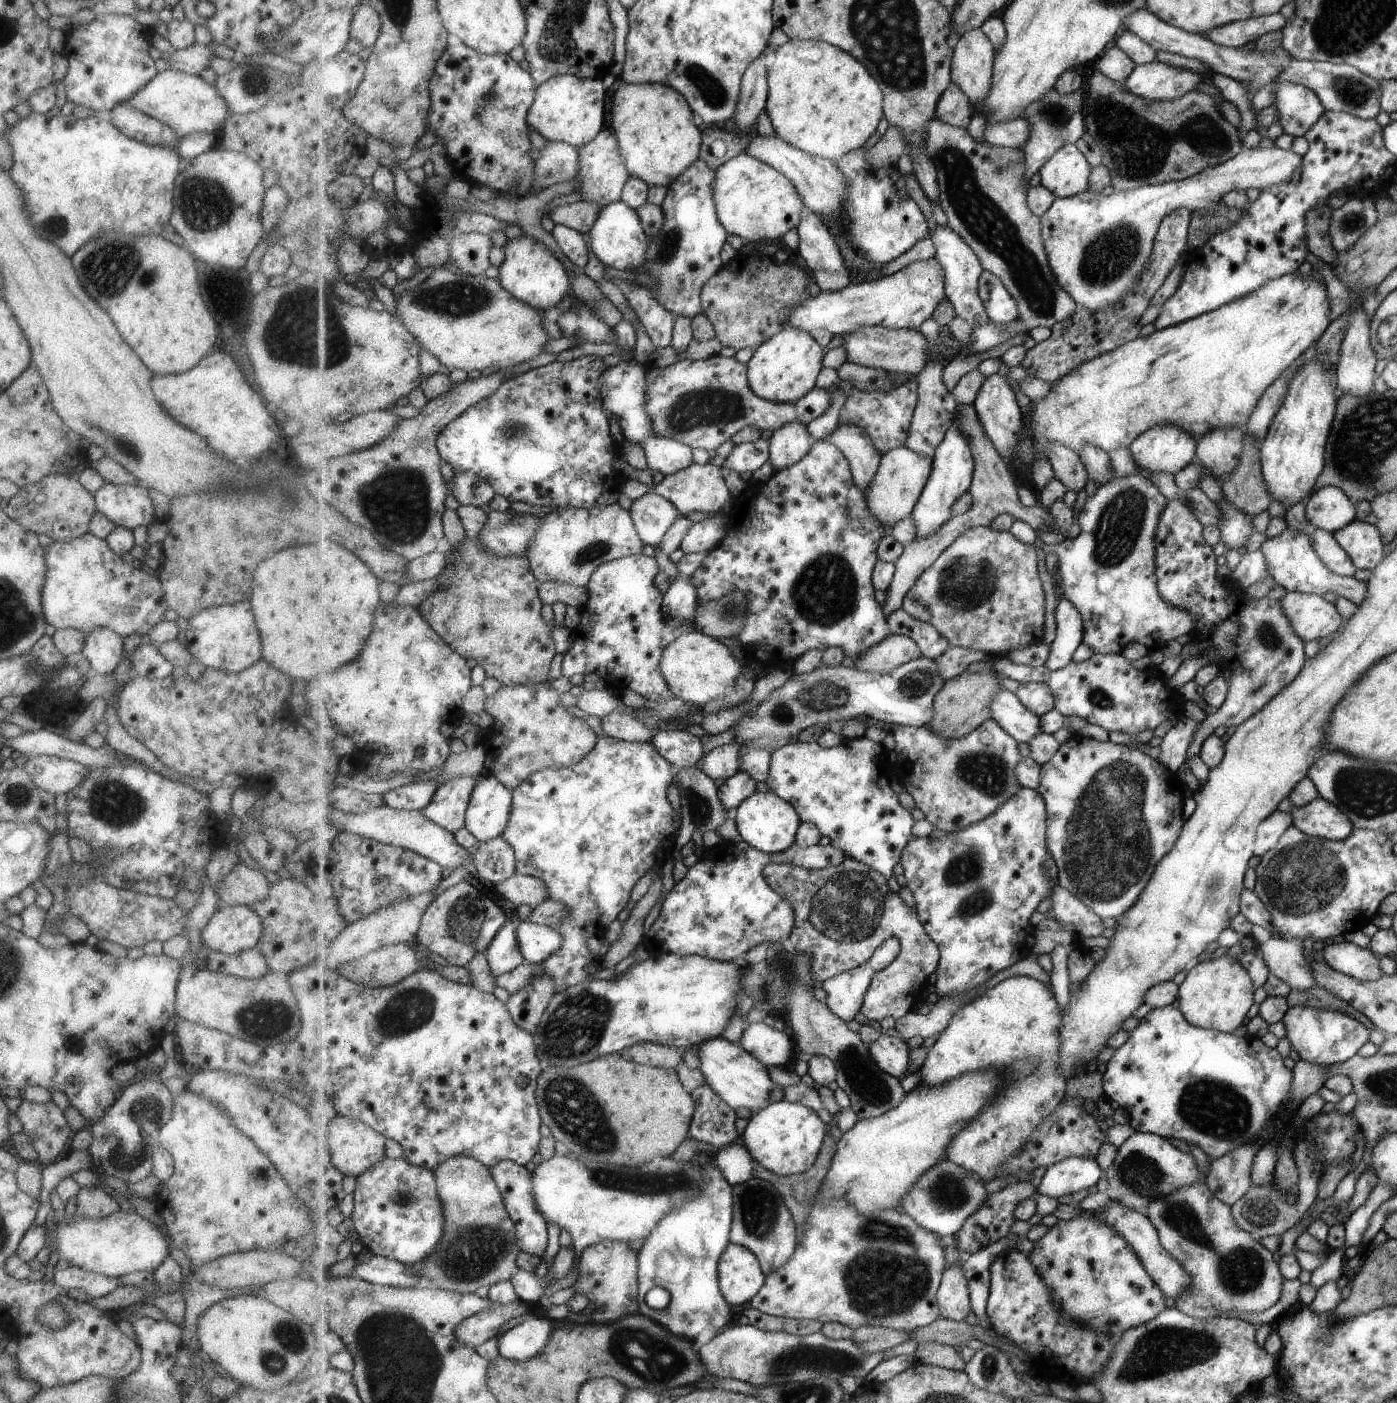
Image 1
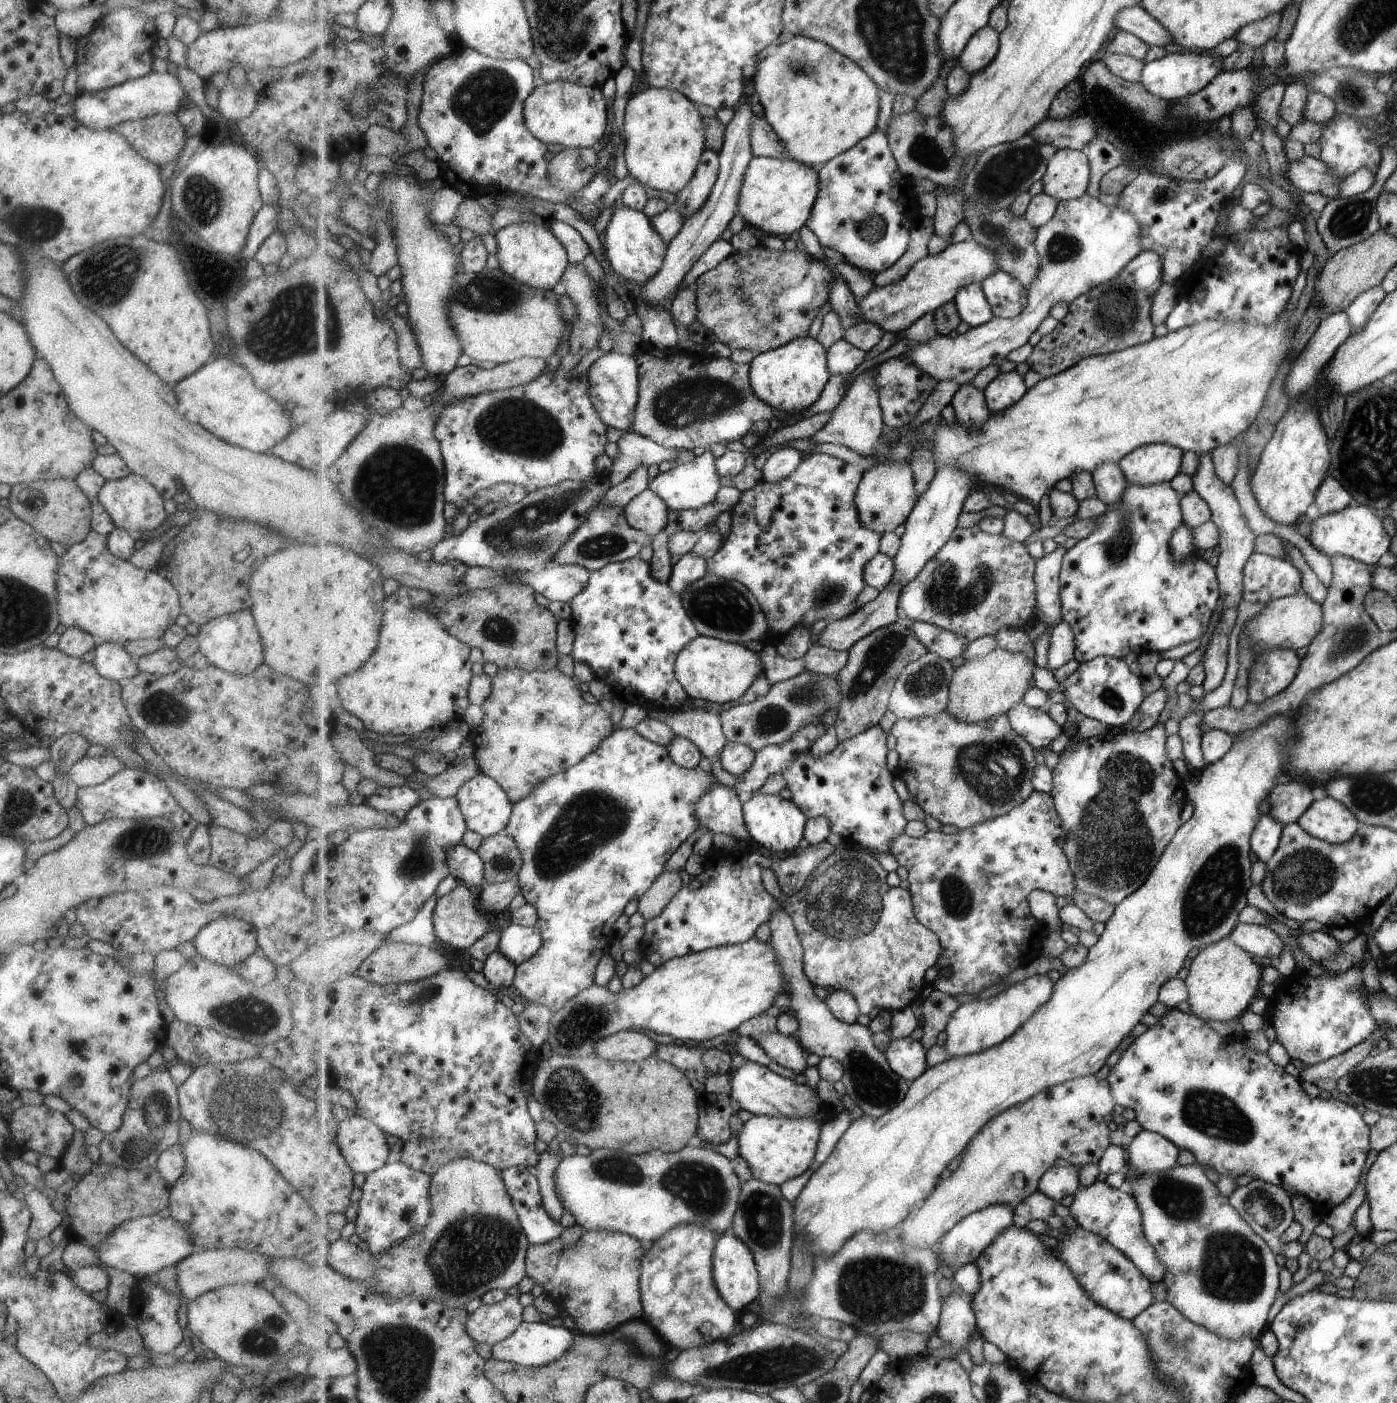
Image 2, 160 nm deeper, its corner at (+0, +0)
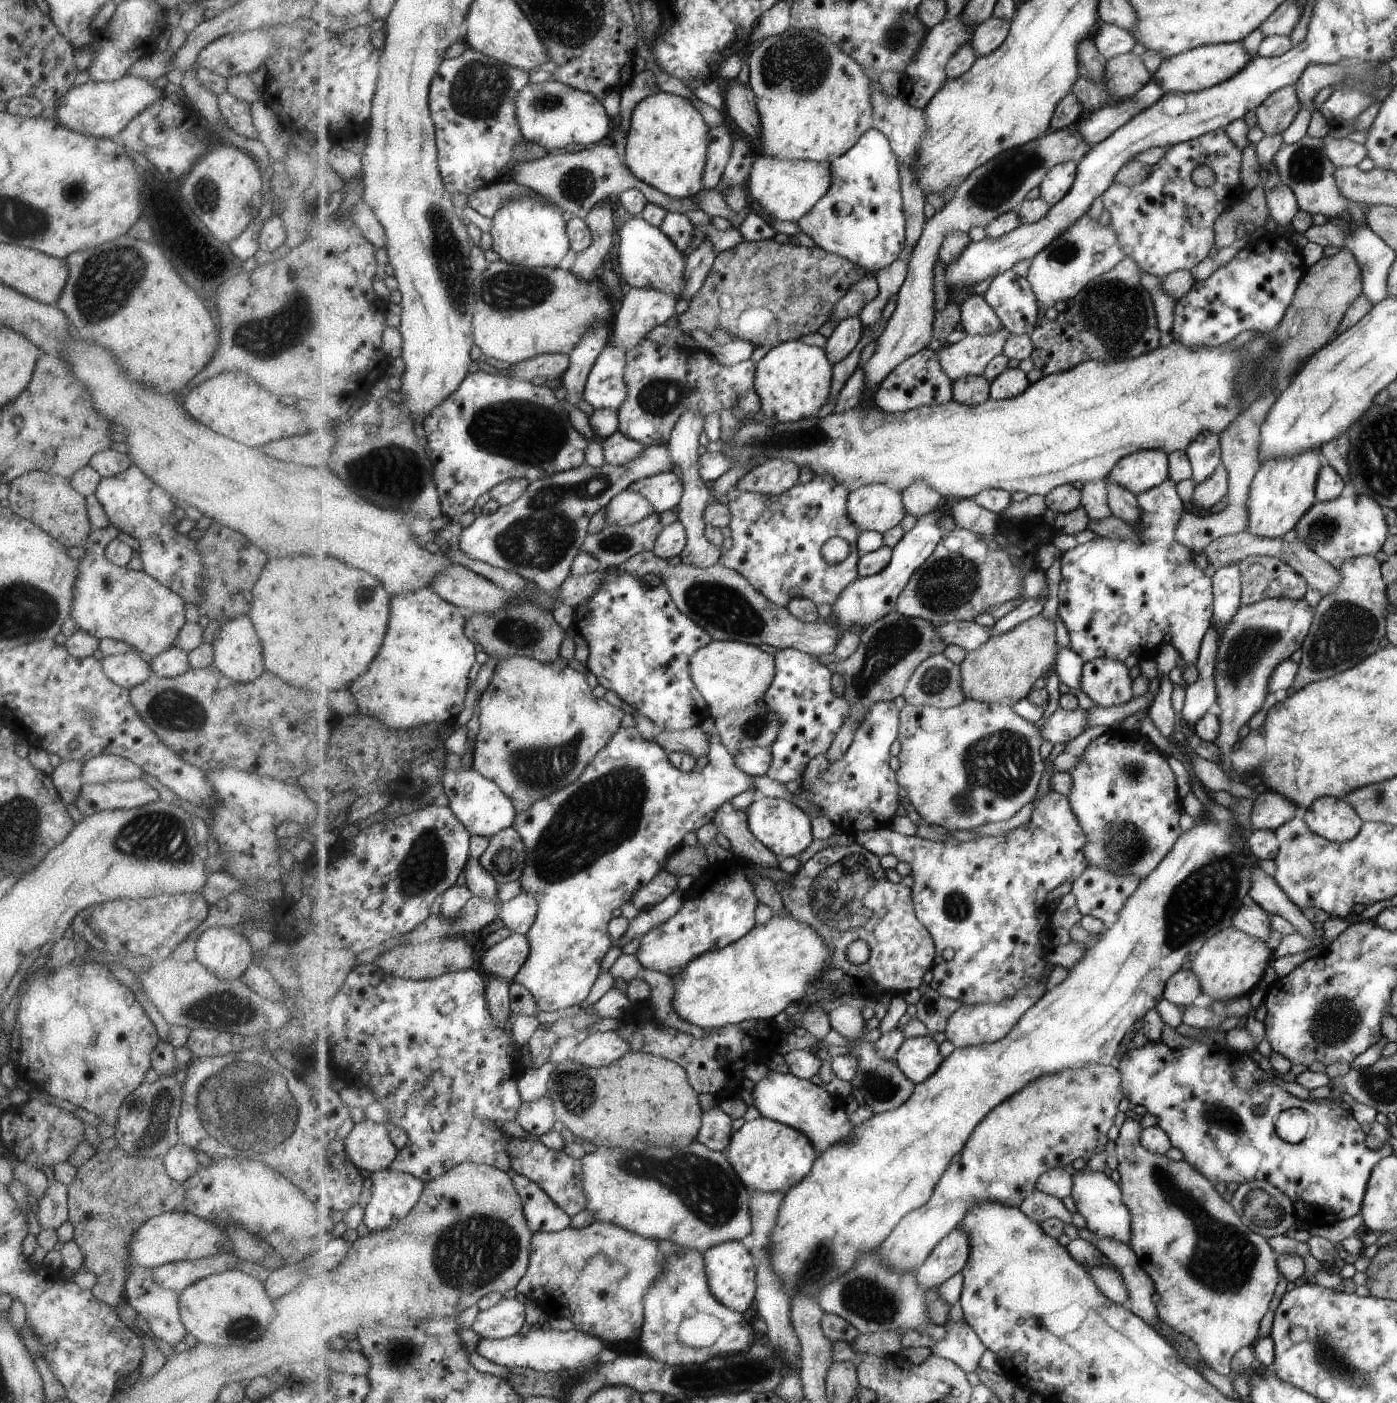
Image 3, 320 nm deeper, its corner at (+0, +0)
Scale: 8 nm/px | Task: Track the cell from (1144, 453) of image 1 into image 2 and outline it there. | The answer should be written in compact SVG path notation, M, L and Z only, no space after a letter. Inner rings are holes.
M1165 443L1137 447L1120 460L1129 485L1152 485L1169 482L1180 471L1184 451Z

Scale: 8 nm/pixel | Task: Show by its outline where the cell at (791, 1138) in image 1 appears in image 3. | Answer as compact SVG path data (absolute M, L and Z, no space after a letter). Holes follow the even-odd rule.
M763 1116L745 1122L726 1152L747 1188L762 1193L791 1190L813 1170L819 1155L804 1132Z

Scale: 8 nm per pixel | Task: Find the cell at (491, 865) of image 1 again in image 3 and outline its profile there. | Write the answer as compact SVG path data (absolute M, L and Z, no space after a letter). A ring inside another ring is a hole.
M509 827L491 837L489 848L481 856L483 867L498 884L520 881L527 863L525 842L515 827Z

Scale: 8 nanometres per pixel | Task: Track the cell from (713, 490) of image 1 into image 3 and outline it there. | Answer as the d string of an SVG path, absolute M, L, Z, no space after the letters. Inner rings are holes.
M675 472L656 474L652 477L639 479L629 488L641 493L653 505L657 513L671 510L678 506L684 496L683 476L677 478Z

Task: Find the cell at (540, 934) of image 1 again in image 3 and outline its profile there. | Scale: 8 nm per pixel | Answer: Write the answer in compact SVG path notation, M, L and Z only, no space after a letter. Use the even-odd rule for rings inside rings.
M513 932L505 940L495 944L491 950L484 952L481 966L485 974L495 974L505 980L512 981L524 968L532 951L529 936Z

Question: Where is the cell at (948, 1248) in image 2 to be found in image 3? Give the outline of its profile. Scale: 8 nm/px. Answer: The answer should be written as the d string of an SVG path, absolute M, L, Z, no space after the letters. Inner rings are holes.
M960 1228L951 1231L917 1270L917 1280L928 1290L941 1286L965 1268L970 1253L969 1235Z

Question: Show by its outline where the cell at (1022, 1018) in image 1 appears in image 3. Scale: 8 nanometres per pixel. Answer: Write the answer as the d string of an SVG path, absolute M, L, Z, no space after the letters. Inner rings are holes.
M1035 983L1021 989L1014 997L1003 999L999 1004L987 1003L984 1005L961 1005L949 1019L945 1030L946 1038L955 1047L968 1047L981 1043L992 1043L1001 1039L1012 1031L1021 1017L1041 1000L1047 992L1045 983Z

